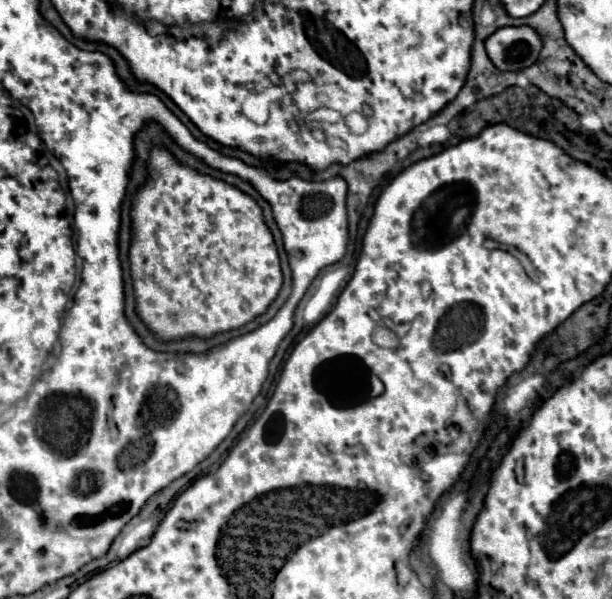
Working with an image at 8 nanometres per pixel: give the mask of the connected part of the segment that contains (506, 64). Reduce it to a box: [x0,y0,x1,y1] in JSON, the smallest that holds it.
[486,26,542,72]

